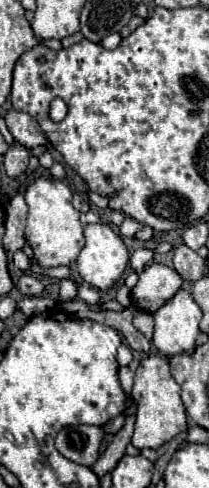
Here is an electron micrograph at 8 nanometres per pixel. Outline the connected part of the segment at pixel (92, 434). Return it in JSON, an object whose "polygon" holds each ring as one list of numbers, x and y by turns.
{"polygon":[[70,425,56,437,56,449,70,461,92,467,100,455,104,431,96,425]]}

